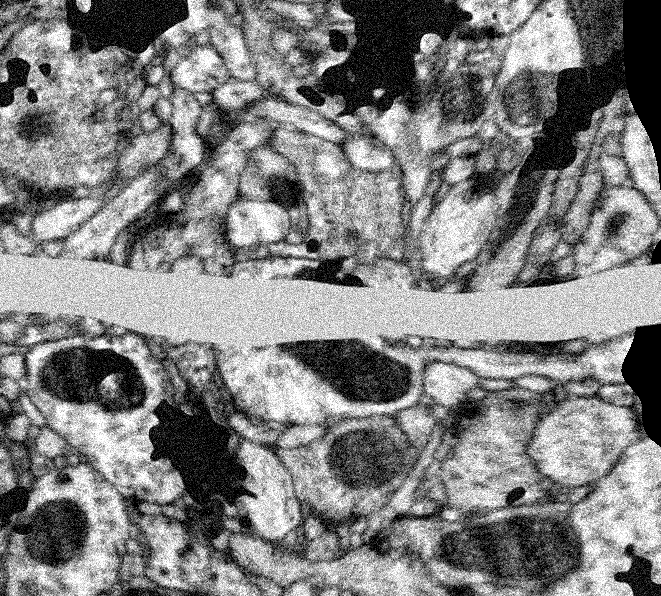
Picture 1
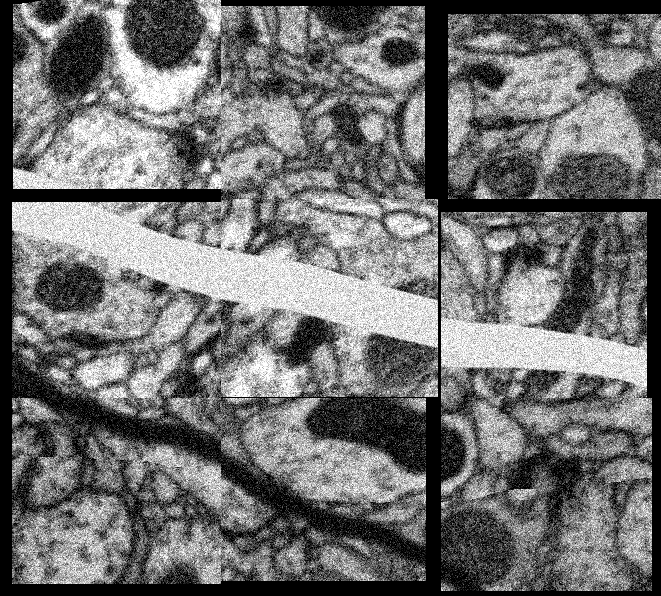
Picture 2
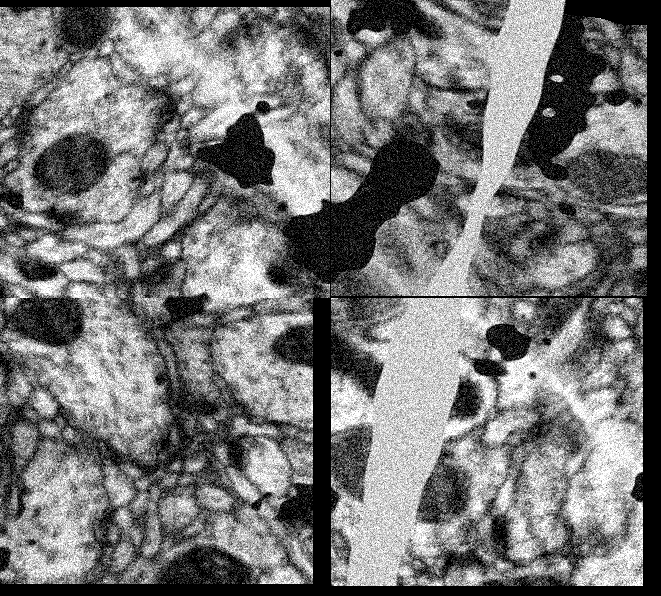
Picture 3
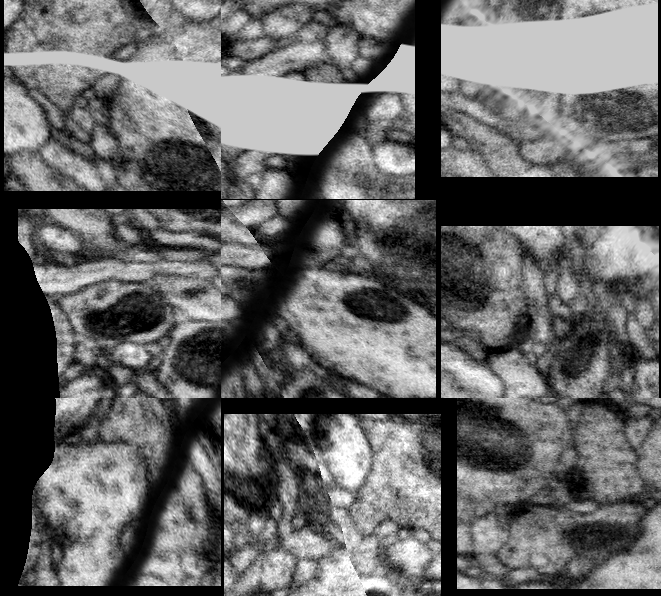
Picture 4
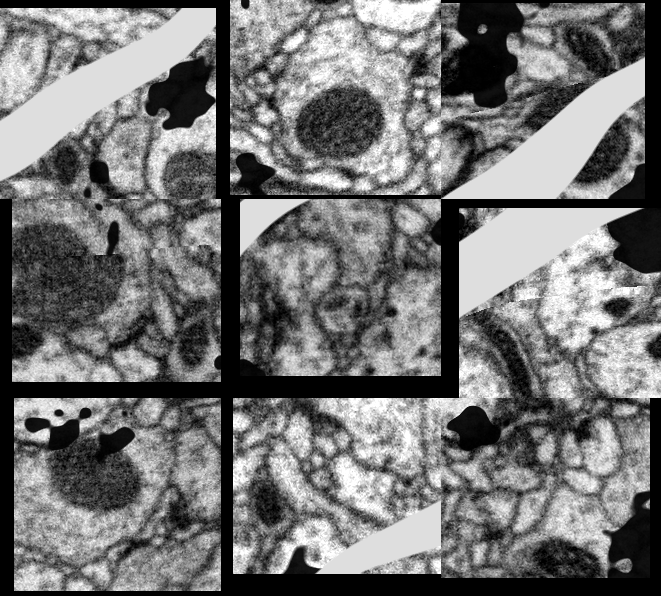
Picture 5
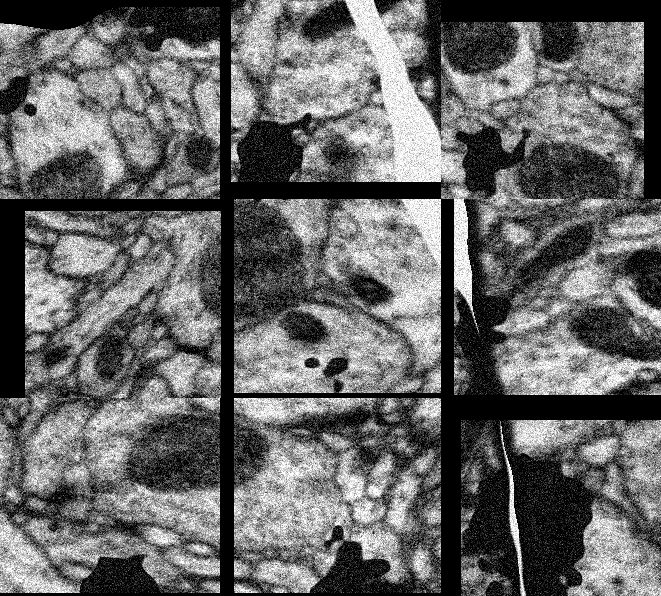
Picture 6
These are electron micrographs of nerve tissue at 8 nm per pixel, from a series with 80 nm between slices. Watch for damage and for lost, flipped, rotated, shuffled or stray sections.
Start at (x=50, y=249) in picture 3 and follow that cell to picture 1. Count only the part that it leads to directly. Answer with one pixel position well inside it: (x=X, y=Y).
(x=62, y=221)

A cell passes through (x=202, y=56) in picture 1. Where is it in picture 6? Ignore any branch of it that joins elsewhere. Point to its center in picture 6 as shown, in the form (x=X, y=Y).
(x=450, y=166)

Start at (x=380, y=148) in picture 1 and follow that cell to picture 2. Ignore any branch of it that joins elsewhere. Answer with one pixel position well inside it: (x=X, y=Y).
(x=405, y=225)

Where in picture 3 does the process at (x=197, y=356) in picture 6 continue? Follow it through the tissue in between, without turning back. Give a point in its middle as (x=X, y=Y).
(x=517, y=386)

